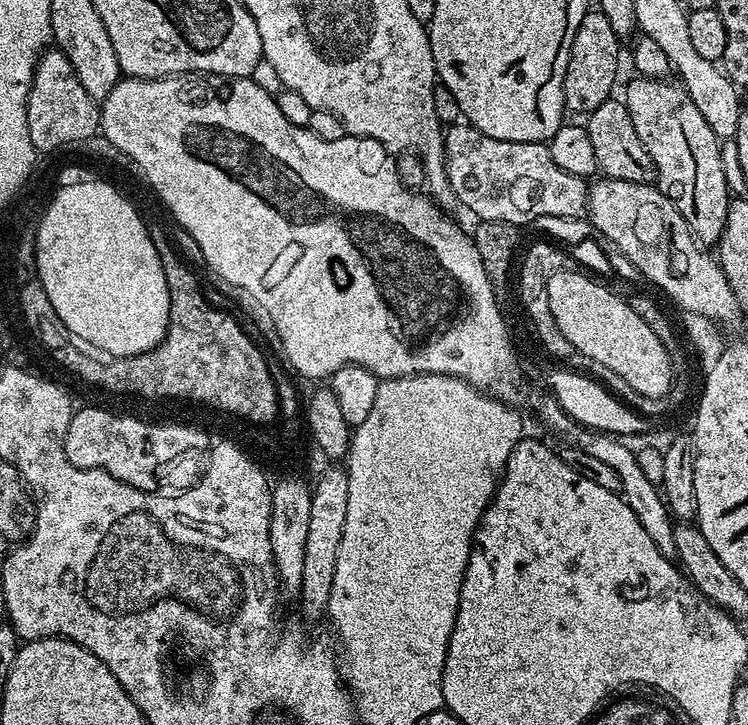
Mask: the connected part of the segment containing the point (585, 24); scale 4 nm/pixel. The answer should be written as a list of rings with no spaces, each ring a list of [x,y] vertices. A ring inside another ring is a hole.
[[[590,10],[582,18],[582,22],[578,22],[564,79],[564,106],[569,113],[587,114],[598,110],[598,106],[602,106],[602,102],[613,95],[612,87],[615,86],[616,75],[620,72],[620,44],[622,37],[614,34],[614,26],[610,26],[606,14],[599,10]]]

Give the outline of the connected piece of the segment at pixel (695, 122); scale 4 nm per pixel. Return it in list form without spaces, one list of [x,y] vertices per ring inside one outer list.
[[[643,78],[637,81],[637,84],[629,86],[628,93],[623,93],[622,99],[630,110],[630,122],[636,124],[638,138],[642,138],[642,146],[646,146],[654,162],[658,187],[666,198],[670,198],[678,214],[682,214],[686,226],[697,241],[704,246],[715,245],[726,226],[726,214],[730,203],[728,176],[724,173],[724,156],[720,153],[721,141],[715,133],[709,131],[706,120],[686,98],[685,91],[679,83],[653,82]]]

